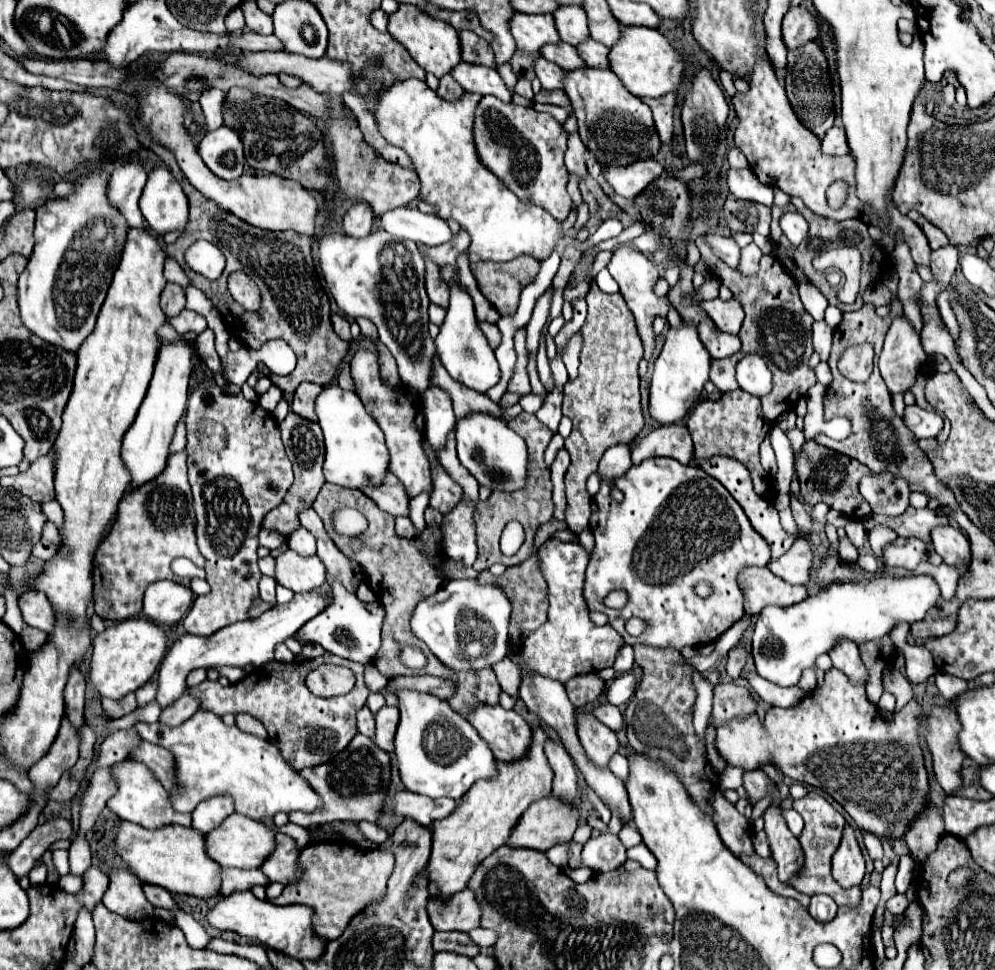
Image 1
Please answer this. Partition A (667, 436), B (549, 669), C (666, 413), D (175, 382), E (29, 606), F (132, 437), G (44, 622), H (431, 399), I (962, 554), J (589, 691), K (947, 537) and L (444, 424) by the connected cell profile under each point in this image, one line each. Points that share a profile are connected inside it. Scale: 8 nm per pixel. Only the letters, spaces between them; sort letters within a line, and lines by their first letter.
A
B
C
D F
E G
H L
I K
J

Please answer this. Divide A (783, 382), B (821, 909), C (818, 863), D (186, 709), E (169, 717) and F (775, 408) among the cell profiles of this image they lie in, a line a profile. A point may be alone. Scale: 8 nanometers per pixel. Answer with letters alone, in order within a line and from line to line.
A F
B
C
D E

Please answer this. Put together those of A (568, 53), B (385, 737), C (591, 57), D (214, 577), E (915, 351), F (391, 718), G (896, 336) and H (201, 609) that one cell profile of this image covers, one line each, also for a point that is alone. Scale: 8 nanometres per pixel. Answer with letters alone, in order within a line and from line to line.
A
B F
C
D H
E G

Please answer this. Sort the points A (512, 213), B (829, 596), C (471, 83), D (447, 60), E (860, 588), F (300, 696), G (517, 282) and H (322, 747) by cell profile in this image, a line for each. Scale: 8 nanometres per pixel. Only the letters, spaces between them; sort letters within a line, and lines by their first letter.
A
B E
C
D
F H
G

